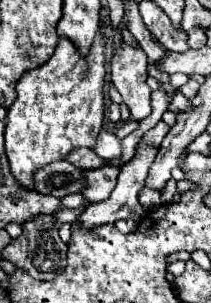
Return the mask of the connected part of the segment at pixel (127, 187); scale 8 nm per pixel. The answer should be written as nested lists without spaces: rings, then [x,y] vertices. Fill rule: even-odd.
[[[159,121],[153,129],[149,129],[149,131],[145,133],[145,137],[139,141],[139,147],[137,147],[135,157],[133,157],[133,159],[131,159],[131,161],[121,169],[119,179],[117,179],[117,187],[113,189],[111,197],[109,197],[107,201],[103,201],[103,203],[91,203],[91,205],[87,207],[87,211],[79,217],[79,221],[81,221],[87,229],[91,229],[91,227],[95,227],[95,225],[115,223],[115,221],[119,221],[119,219],[133,219],[133,221],[137,221],[137,223],[143,219],[145,211],[143,211],[139,199],[137,199],[137,193],[139,193],[141,187],[145,185],[145,177],[147,177],[149,165],[151,165],[151,161],[155,159],[155,153],[157,153],[155,147],[161,145],[161,141],[163,141],[163,137],[167,135],[167,131],[169,131],[167,123]],[[151,145],[153,145],[153,147],[151,147]]]

